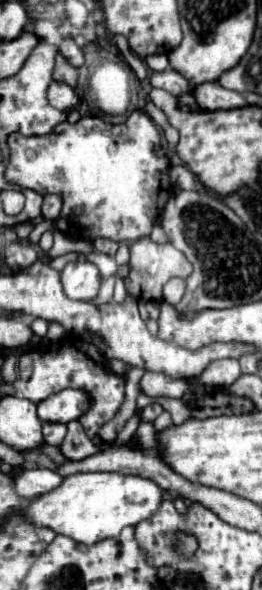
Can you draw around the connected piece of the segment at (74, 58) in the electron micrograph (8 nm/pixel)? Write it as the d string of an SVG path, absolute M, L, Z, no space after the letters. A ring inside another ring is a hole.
M64 39L58 49L60 49L60 53L66 57L66 61L68 61L70 65L74 65L74 67L82 67L82 65L84 65L84 53L82 53L82 49L74 43L74 39Z

